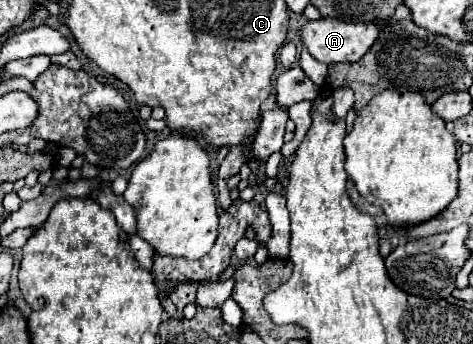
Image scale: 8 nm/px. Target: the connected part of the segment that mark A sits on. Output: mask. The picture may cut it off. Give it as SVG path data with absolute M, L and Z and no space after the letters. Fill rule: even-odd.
M320 18L314 22L308 22L302 28L302 42L306 44L308 52L324 64L338 64L338 62L358 62L368 50L370 46L376 42L376 38L380 36L382 26L380 24L356 24L356 22L346 22L340 18Z

